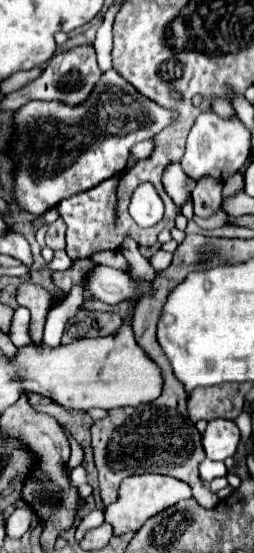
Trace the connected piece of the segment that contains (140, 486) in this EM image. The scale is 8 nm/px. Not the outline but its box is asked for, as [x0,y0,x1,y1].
[106,474,192,536]

